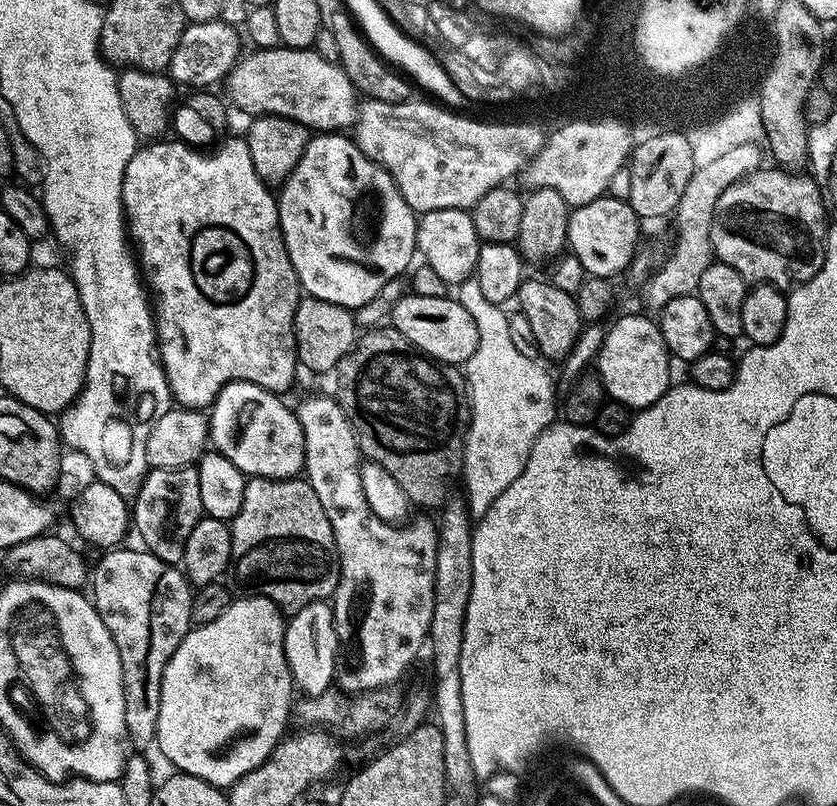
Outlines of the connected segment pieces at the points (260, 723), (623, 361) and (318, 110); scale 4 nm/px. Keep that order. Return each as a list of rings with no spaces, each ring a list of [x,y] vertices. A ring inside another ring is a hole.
[[[248,594],[245,600],[233,599],[228,609],[220,617],[214,618],[214,622],[197,624],[185,634],[178,650],[174,650],[173,656],[180,656],[180,680],[188,680],[188,684],[166,684],[162,682],[162,698],[160,699],[158,726],[156,727],[156,739],[154,741],[155,747],[160,747],[161,754],[176,767],[173,769],[179,770],[185,776],[202,778],[207,784],[213,784],[215,788],[224,790],[235,784],[236,781],[241,780],[247,772],[261,768],[268,761],[268,757],[272,755],[276,745],[282,740],[280,734],[288,724],[288,711],[292,708],[292,692],[294,693],[292,672],[288,668],[286,654],[284,653],[285,627],[285,617],[275,602],[265,596]],[[192,684],[200,684],[200,692],[196,692],[196,696],[192,696]]]
[[[624,316],[613,322],[612,329],[608,333],[605,331],[600,341],[598,371],[604,383],[604,391],[611,399],[624,404],[629,410],[648,408],[658,402],[658,398],[662,398],[662,394],[670,387],[668,379],[672,376],[671,363],[673,364],[673,361],[660,333],[659,323],[653,317],[651,320],[648,316]]]
[[[277,46],[275,48],[262,48],[259,50],[252,50],[252,53],[250,53],[248,57],[247,56],[248,56],[248,53],[243,58],[237,60],[235,66],[231,69],[230,72],[228,72],[228,74],[226,76],[226,83],[228,82],[228,96],[229,97],[227,96],[227,99],[230,101],[230,104],[231,104],[230,99],[232,99],[233,106],[236,108],[241,108],[241,110],[244,112],[249,112],[249,114],[250,114],[249,117],[259,118],[263,115],[281,116],[282,118],[286,118],[287,120],[297,120],[297,122],[304,125],[304,127],[309,129],[309,130],[338,130],[338,129],[341,129],[338,127],[340,127],[346,120],[351,121],[353,119],[354,111],[355,111],[355,108],[356,108],[356,105],[358,102],[358,93],[357,93],[356,89],[352,87],[352,83],[350,82],[350,78],[345,74],[343,68],[340,67],[339,63],[333,62],[331,59],[328,59],[328,58],[324,59],[324,58],[320,57],[315,51],[309,50],[307,48],[286,48],[283,46]]]

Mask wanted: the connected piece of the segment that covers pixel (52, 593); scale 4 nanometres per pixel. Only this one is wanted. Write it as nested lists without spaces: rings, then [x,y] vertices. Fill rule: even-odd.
[[[32,582],[32,592],[36,592],[36,600],[55,602],[62,598],[62,614],[59,616],[60,625],[63,625],[64,644],[66,644],[66,650],[70,652],[70,658],[74,660],[76,672],[82,682],[82,692],[84,692],[86,700],[90,698],[88,700],[89,708],[92,708],[96,722],[104,722],[104,718],[112,718],[112,720],[108,720],[108,722],[112,722],[112,736],[116,734],[114,730],[118,730],[118,734],[126,734],[122,730],[122,726],[126,726],[126,714],[124,713],[124,687],[122,686],[120,655],[118,648],[114,646],[110,630],[106,630],[91,599],[85,593],[83,596],[83,591],[43,582]]]

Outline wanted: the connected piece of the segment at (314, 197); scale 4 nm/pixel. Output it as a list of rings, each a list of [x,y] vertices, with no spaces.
[[[316,134],[309,139],[298,166],[278,192],[280,229],[301,289],[314,298],[355,310],[378,295],[382,286],[409,271],[412,255],[418,252],[418,216],[402,198],[390,173],[362,154],[353,139],[338,135],[342,134]]]

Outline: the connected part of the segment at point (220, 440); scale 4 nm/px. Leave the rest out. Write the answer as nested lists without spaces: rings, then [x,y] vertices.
[[[239,380],[234,384],[227,384],[224,389],[216,396],[215,404],[210,408],[210,440],[214,445],[215,451],[222,453],[226,458],[230,458],[230,462],[234,462],[234,466],[238,466],[238,470],[244,472],[248,478],[263,478],[265,480],[291,480],[299,477],[304,472],[304,428],[300,425],[299,415],[295,411],[291,412],[286,405],[283,404],[281,397],[275,392],[267,392],[262,386],[257,384],[246,384]]]

